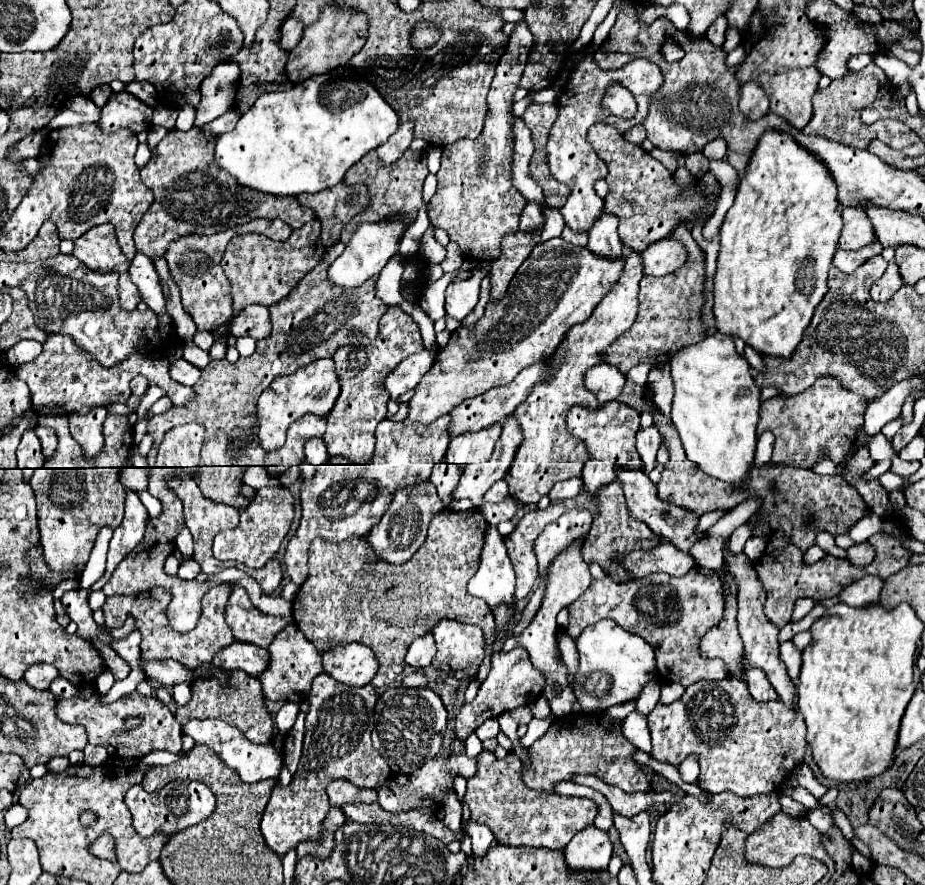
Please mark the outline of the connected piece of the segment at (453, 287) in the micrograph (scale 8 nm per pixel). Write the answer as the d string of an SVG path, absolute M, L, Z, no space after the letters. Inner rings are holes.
M491 262L479 264L474 268L473 276L463 282L451 282L447 286L447 300L445 310L447 316L453 316L455 320L463 320L477 304L479 300L479 282L483 280L491 268Z

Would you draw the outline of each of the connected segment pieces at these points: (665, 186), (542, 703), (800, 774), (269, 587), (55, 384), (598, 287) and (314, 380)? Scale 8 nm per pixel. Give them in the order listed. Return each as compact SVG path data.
M599 122L589 128L587 140L599 158L603 158L609 166L609 174L605 178L609 186L609 194L605 196L605 210L619 216L619 236L625 246L641 252L649 244L669 236L679 220L693 228L699 210L705 204L703 186L697 184L689 192L681 192L661 162L651 158L651 154L643 148L627 142L611 124Z
M545 696L535 698L535 700L529 704L529 708L531 708L531 712L533 712L535 718L547 718L547 716L551 714L551 710L549 710L549 700L547 700Z
M807 764L799 766L799 770L795 770L795 778L797 778L797 782L799 782L803 788L807 788L815 798L823 798L823 794L827 792L827 788L825 788L823 784L819 784L819 780L815 778L815 774L811 772L811 768L809 768Z
M275 558L269 560L259 570L251 570L251 568L245 568L245 566L239 566L239 568L245 570L249 576L253 576L261 584L261 588L263 588L265 594L271 594L279 586L279 582L281 582L281 566L279 566L279 562Z
M51 334L47 336L47 342L43 344L43 352L27 364L21 364L17 370L17 376L27 382L31 390L31 402L35 414L53 414L53 416L67 416L67 414L89 414L89 410L97 406L111 406L117 402L127 402L131 396L129 382L135 376L145 376L149 384L155 384L165 390L165 394L171 398L173 406L185 406L189 398L193 398L194 391L191 386L183 386L173 382L169 376L169 360L157 358L151 354L133 354L125 358L121 364L105 368L97 360L93 360L85 350L75 346L75 342L69 336L63 334Z
M551 238L543 244L537 244L527 260L519 266L513 276L509 290L501 302L489 302L483 318L475 326L461 326L451 334L451 340L445 348L439 350L433 368L423 376L417 386L415 396L409 402L409 416L405 424L421 422L429 424L435 418L449 414L457 404L467 398L475 398L477 394L487 392L489 388L509 384L525 366L533 366L533 362L541 362L541 358L549 358L553 350L559 346L563 334L577 322L583 322L591 316L595 306L605 298L605 294L615 286L625 256L621 258L601 258L593 254L589 248L579 248L563 238Z
M331 358L311 362L309 366L289 374L279 376L271 382L271 386L261 394L257 404L257 424L259 424L259 440L265 450L279 448L285 442L285 432L291 422L301 416L313 412L317 416L327 416L339 396L339 380L335 374L335 362Z

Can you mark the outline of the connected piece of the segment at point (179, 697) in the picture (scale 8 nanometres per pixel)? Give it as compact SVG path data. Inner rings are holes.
M177 684L177 686L173 686L173 700L177 704L185 704L189 698L191 698L189 684Z

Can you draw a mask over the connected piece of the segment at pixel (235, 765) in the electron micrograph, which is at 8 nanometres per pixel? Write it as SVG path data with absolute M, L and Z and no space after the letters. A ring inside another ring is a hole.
M197 718L187 720L183 724L183 734L189 734L197 744L205 744L213 752L217 752L229 768L239 772L243 782L259 782L265 778L277 778L279 776L281 760L275 754L273 744L253 744L235 726L231 726L223 720L197 720Z

